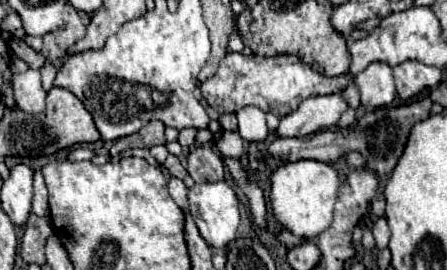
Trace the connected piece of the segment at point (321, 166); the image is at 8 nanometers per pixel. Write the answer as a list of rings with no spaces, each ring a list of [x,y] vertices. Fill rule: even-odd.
[[[297,160],[297,162],[283,164],[271,176],[269,200],[271,200],[273,216],[283,228],[293,232],[295,236],[311,240],[331,226],[337,188],[339,188],[339,176],[325,162]]]

